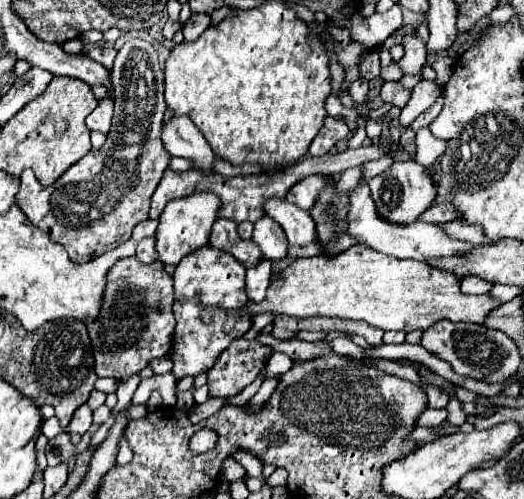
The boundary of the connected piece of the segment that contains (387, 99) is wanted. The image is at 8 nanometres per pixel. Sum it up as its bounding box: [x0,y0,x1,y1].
[379,82,411,108]

